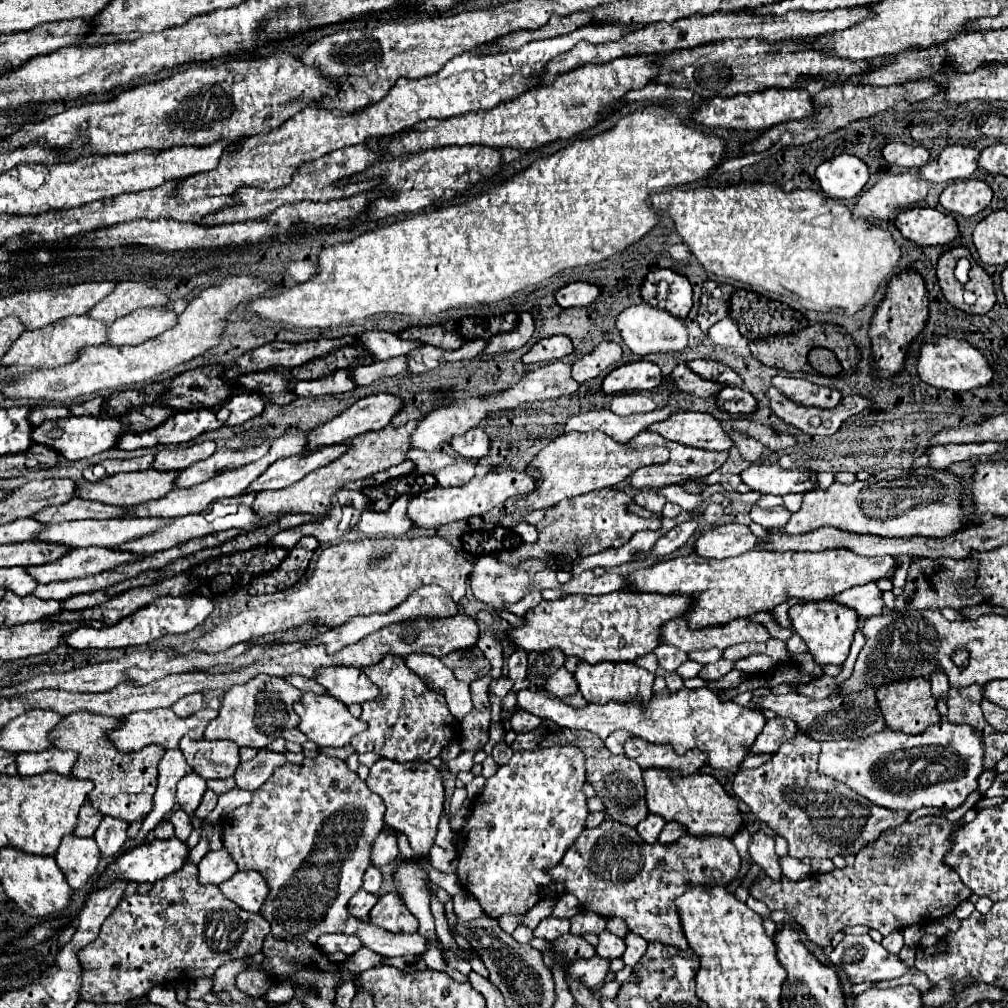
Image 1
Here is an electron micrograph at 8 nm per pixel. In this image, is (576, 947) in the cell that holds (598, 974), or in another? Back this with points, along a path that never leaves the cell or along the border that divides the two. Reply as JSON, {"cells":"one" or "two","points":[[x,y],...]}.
{"cells":"two","points":[[566,969],[569,967],[569,964],[573,962],[574,959],[582,958],[586,960],[596,955]]}

